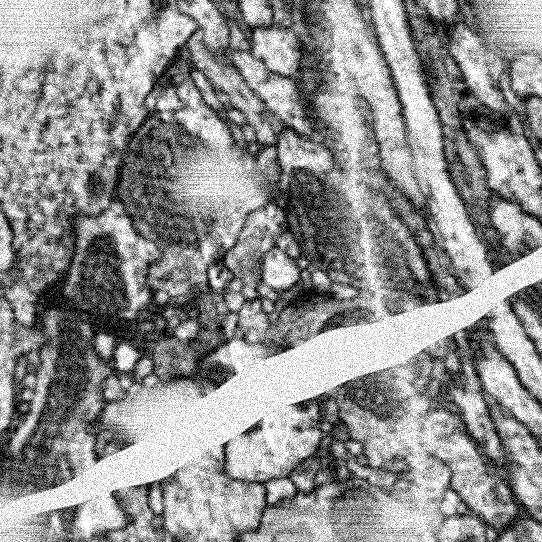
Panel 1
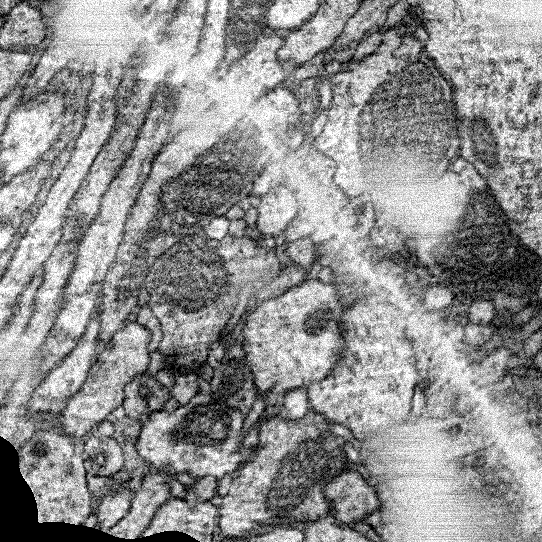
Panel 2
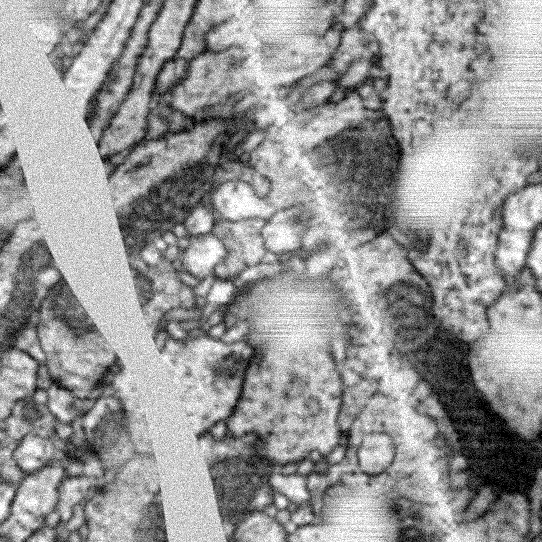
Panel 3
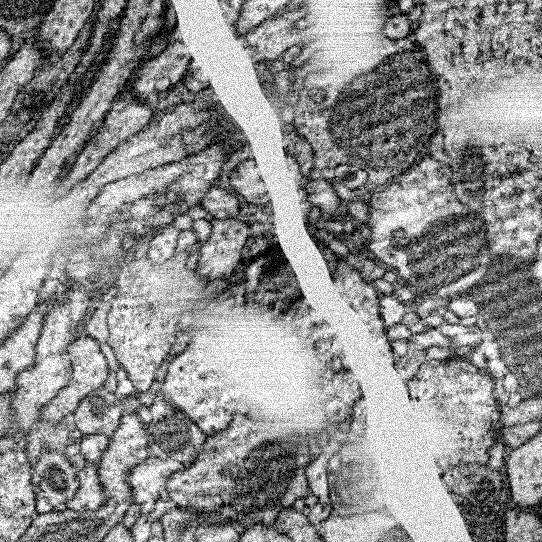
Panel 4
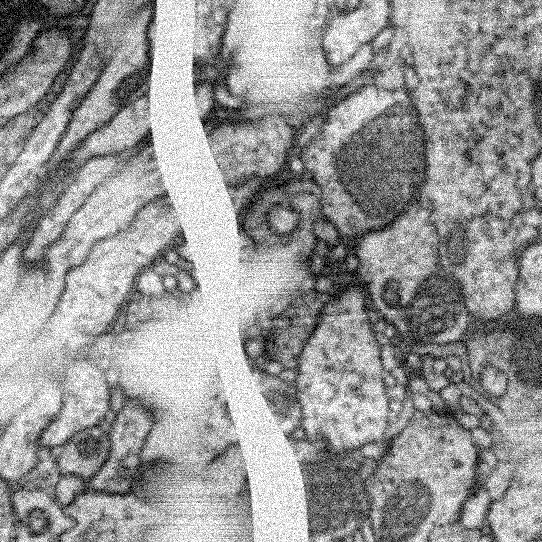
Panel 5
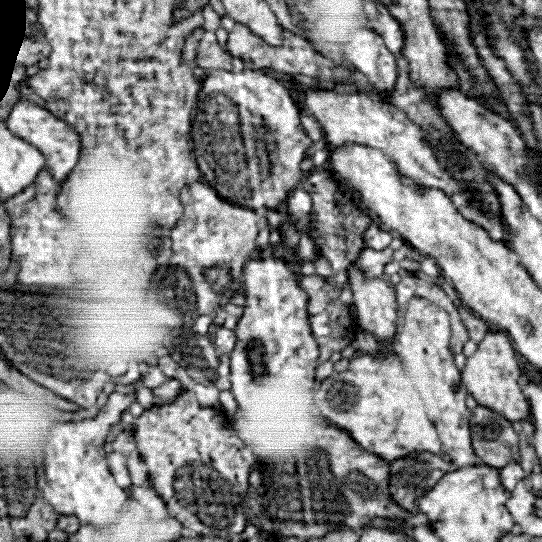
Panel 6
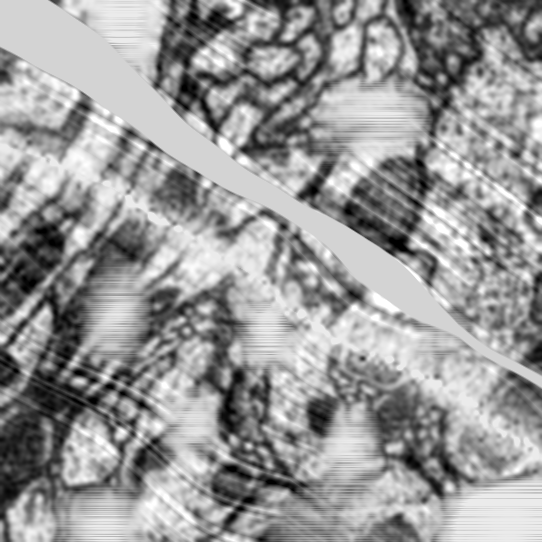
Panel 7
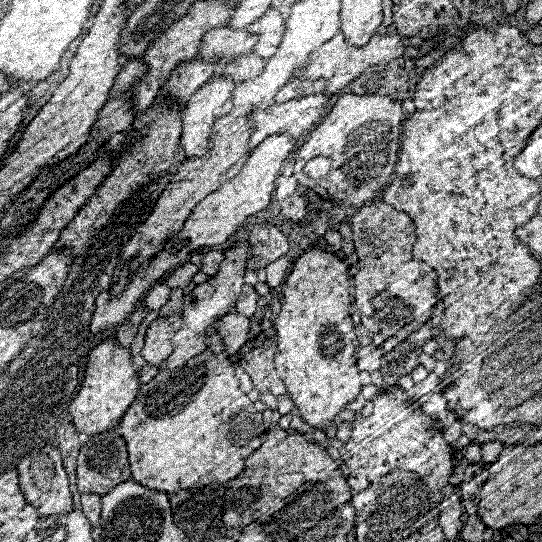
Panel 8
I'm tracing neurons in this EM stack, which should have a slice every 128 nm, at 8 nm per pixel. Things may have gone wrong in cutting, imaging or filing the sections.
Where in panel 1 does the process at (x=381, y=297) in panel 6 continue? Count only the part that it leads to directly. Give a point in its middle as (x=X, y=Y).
(x=279, y=272)

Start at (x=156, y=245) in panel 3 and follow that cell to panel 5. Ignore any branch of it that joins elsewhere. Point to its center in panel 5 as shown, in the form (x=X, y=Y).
(x=149, y=284)

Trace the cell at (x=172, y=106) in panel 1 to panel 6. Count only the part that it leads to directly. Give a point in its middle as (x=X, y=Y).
(x=210, y=55)

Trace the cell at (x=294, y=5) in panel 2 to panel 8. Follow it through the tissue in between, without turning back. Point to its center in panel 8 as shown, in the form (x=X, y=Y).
(x=213, y=100)

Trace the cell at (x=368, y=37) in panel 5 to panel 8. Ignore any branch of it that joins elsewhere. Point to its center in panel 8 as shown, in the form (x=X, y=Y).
(x=361, y=6)

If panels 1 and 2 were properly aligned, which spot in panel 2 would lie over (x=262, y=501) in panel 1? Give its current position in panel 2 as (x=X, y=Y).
(x=310, y=398)

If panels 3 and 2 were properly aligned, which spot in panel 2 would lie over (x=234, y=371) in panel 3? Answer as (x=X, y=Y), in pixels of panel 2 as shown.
(x=314, y=334)

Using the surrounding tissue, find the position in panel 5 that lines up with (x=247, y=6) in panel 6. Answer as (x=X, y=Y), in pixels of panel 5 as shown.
(x=370, y=21)

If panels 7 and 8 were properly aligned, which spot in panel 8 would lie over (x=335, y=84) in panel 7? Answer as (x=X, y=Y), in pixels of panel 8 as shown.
(x=308, y=51)

